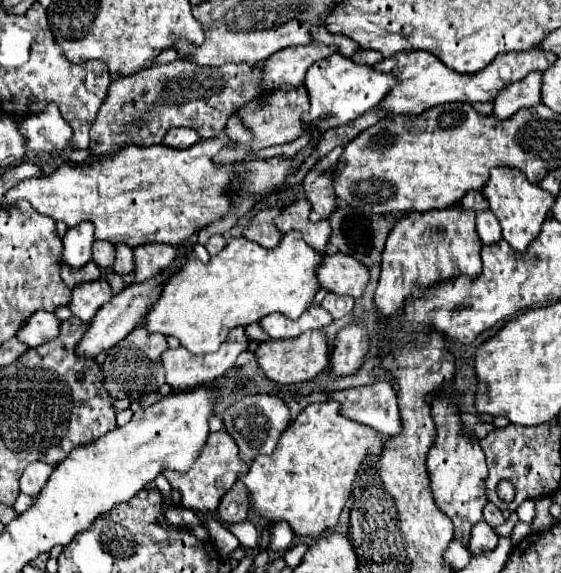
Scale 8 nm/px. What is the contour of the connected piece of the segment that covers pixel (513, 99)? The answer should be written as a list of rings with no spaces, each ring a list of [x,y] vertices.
[[[534,71],[534,73],[528,73],[524,79],[512,85],[506,85],[494,99],[492,115],[500,119],[508,119],[518,109],[538,105],[540,103],[540,79],[542,79],[542,73]]]

